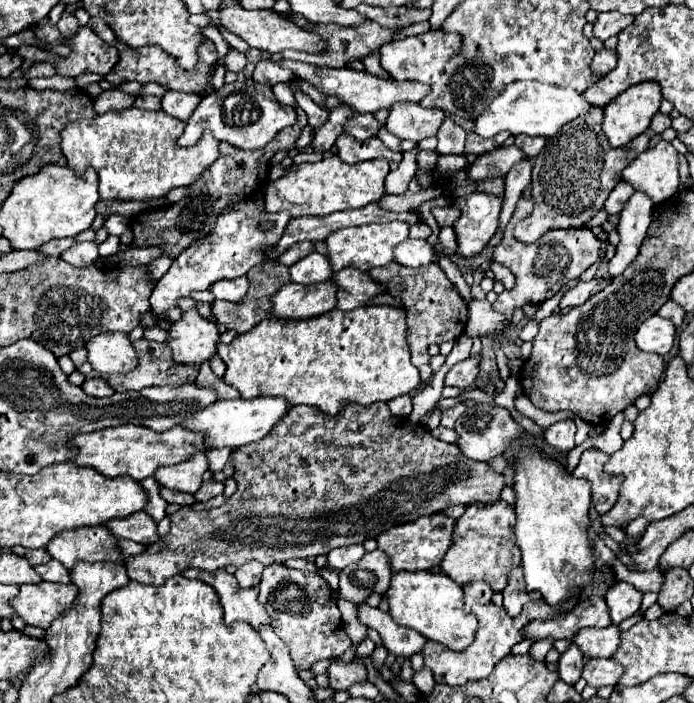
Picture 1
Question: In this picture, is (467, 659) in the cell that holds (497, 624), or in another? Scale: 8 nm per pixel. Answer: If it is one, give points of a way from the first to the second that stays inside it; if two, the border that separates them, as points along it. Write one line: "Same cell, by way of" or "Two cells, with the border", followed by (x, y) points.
Same cell, by way of (482, 641)

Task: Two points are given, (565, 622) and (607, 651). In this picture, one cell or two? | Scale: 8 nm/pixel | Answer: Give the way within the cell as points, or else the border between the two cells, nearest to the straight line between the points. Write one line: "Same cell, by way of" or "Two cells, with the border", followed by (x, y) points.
Two cells, with the border (573, 642), (574, 638), (576, 637), (576, 634), (578, 634), (578, 632), (582, 630), (582, 628), (605, 628), (606, 626), (609, 626), (611, 623)

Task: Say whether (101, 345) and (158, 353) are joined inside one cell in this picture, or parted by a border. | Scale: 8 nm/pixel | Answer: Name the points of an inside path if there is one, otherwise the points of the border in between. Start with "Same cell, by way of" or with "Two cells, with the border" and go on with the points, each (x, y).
Two cells, with the border (104, 377), (114, 374), (127, 374), (133, 372), (137, 368), (138, 357), (133, 343)

